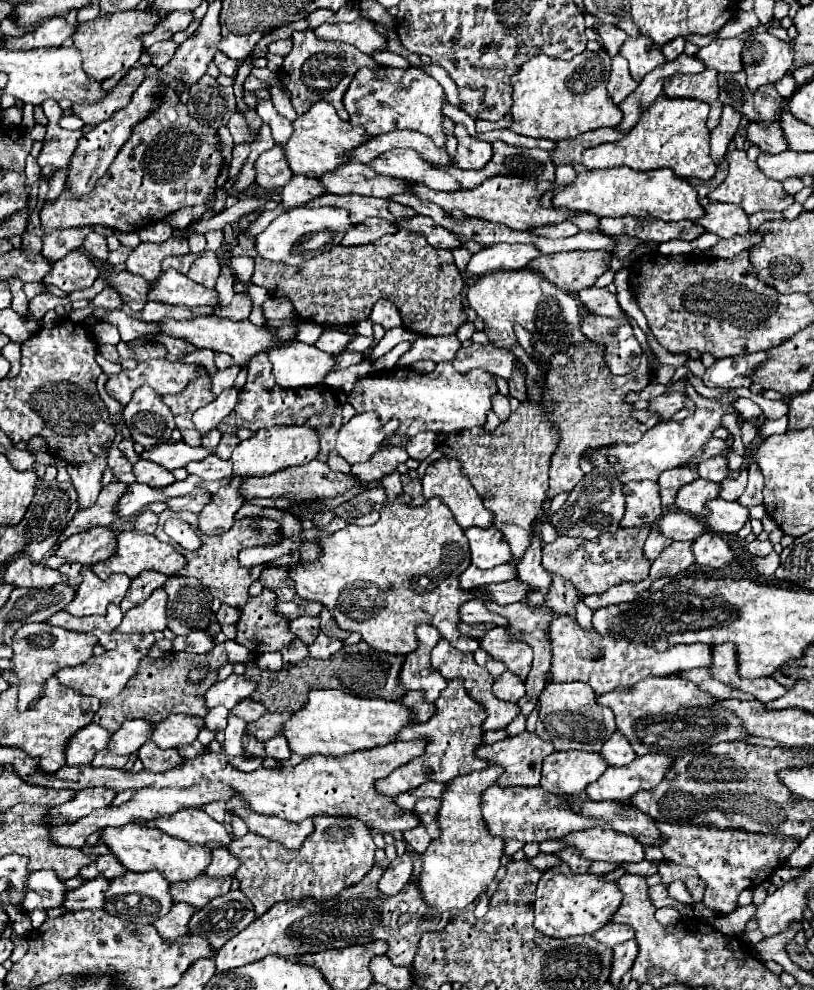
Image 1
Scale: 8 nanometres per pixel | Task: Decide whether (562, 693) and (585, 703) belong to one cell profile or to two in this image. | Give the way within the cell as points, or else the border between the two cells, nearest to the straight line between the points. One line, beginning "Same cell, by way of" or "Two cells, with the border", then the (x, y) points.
Same cell, by way of (574, 696)

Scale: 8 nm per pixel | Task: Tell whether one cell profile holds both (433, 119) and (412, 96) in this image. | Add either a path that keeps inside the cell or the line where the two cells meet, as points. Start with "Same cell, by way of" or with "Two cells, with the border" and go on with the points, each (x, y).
Same cell, by way of (419, 111)

